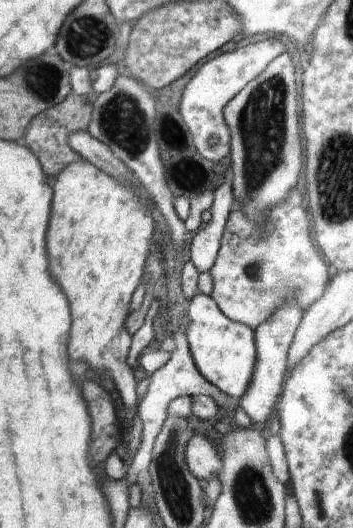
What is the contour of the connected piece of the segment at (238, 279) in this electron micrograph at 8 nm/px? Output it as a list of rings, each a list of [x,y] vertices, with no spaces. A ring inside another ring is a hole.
[[[295,184],[287,198],[267,212],[265,226],[261,228],[257,228],[243,214],[243,204],[234,202],[215,264],[210,270],[214,284],[211,298],[231,322],[255,330],[285,304],[299,304],[307,310],[325,294],[333,271],[314,244],[312,221],[308,206],[304,204],[305,198],[306,195]]]

